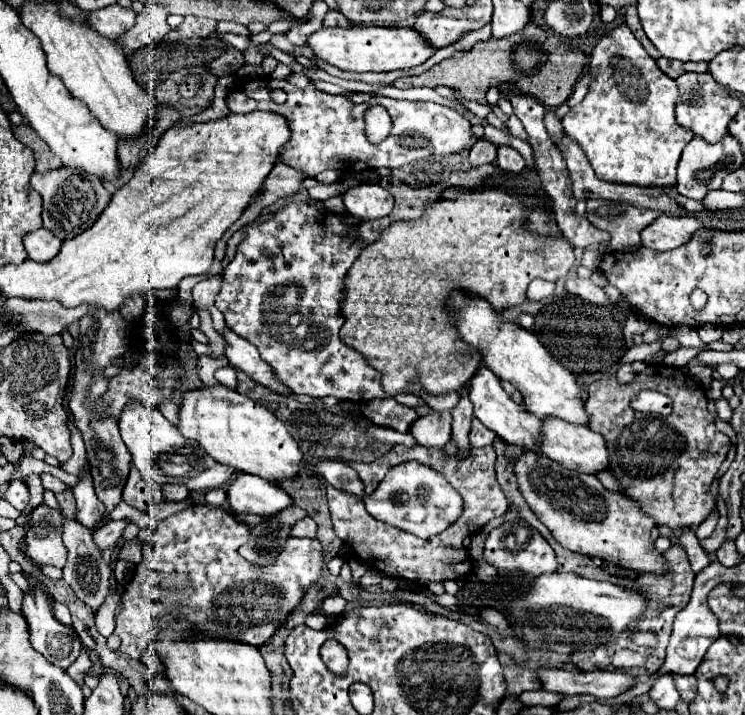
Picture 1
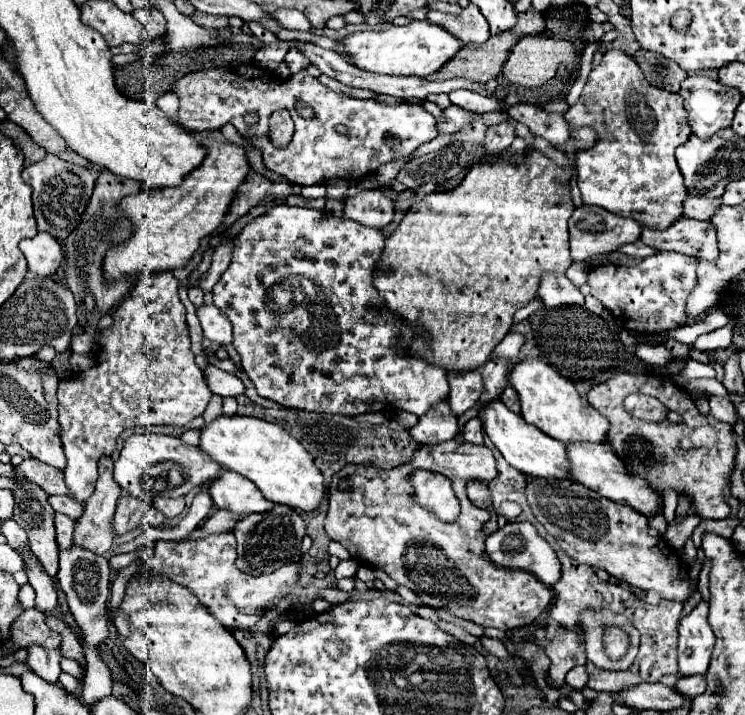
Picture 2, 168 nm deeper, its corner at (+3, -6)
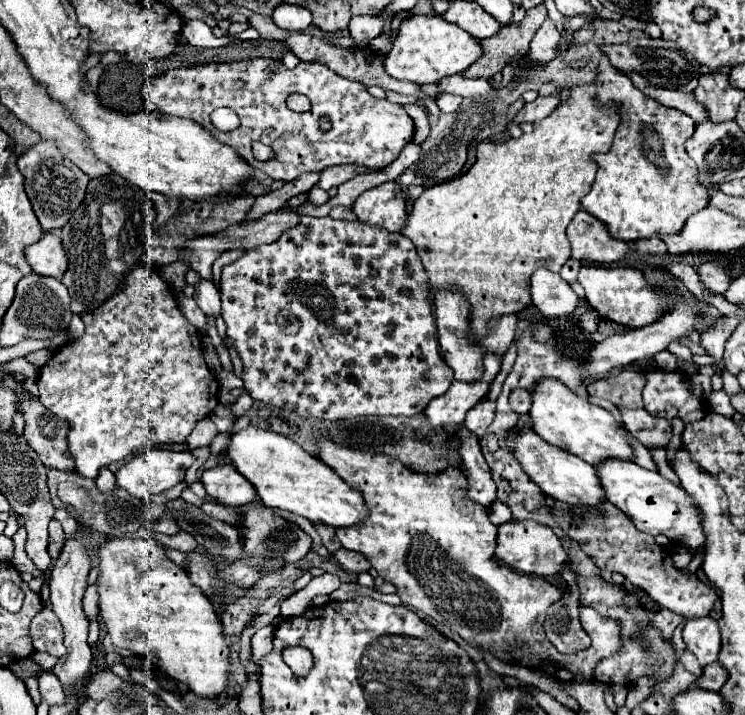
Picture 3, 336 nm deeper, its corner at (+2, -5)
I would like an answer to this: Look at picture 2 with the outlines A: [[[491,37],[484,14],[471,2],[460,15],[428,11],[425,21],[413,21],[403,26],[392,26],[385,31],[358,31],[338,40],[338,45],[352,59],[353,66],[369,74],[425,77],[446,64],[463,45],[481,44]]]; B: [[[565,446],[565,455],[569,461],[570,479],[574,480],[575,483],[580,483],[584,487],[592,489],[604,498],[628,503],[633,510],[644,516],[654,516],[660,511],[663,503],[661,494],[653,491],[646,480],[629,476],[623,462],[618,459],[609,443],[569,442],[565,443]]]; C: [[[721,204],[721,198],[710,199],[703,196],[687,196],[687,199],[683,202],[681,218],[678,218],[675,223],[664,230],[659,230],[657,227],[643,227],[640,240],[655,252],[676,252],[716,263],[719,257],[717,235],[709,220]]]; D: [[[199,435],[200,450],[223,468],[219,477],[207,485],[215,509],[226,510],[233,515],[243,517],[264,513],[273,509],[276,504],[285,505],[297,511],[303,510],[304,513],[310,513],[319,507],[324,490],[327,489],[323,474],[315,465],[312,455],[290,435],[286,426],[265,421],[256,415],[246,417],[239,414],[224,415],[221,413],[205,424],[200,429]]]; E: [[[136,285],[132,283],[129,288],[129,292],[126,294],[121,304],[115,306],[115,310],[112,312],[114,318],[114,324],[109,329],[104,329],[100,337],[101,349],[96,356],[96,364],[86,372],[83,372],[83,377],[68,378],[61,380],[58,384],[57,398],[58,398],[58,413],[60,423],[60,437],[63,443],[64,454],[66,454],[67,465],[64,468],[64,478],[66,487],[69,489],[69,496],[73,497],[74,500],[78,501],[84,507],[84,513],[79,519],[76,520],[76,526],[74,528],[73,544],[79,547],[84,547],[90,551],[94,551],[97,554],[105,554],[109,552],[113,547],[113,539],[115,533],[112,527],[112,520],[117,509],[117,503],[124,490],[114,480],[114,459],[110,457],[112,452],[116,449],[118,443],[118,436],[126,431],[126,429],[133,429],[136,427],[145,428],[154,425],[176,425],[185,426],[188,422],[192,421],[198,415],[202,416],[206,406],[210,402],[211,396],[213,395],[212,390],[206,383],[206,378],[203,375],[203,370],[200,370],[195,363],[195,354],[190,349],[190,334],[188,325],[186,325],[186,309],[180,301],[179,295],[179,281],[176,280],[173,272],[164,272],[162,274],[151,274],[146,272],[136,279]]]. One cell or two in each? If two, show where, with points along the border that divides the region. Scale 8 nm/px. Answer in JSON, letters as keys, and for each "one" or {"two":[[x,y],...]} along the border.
{"A":{"two":[[425,21],[438,24],[463,44]]},"B":"one","C":{"two":[[681,218],[695,218],[708,220]]},"D":{"two":[[223,468],[228,468],[241,474],[266,498],[277,503]]},"E":{"two":[[109,456],[104,455],[96,463],[98,474],[94,489],[83,506]]}}

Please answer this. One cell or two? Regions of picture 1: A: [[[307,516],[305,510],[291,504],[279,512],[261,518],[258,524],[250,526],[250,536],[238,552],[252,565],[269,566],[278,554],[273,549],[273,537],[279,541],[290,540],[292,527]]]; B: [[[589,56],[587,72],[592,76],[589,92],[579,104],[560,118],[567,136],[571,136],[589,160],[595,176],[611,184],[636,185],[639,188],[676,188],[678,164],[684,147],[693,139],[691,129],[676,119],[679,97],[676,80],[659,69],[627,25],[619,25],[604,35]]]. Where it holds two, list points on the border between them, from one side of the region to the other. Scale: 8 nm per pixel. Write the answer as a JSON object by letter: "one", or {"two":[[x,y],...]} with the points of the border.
{"A":"one","B":"one"}

